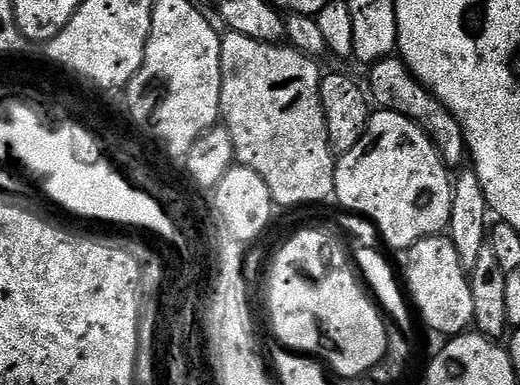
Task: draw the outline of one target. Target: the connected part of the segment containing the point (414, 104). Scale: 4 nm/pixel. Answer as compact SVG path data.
M399 57L380 59L377 63L371 64L367 71L366 91L371 102L379 110L402 113L402 117L413 119L430 137L430 141L438 149L442 161L447 163L449 168L459 168L463 164L460 163L463 159L465 162L468 146L464 140L462 127L458 125L458 121L448 112L446 107L432 96L432 92L415 79L403 59Z

